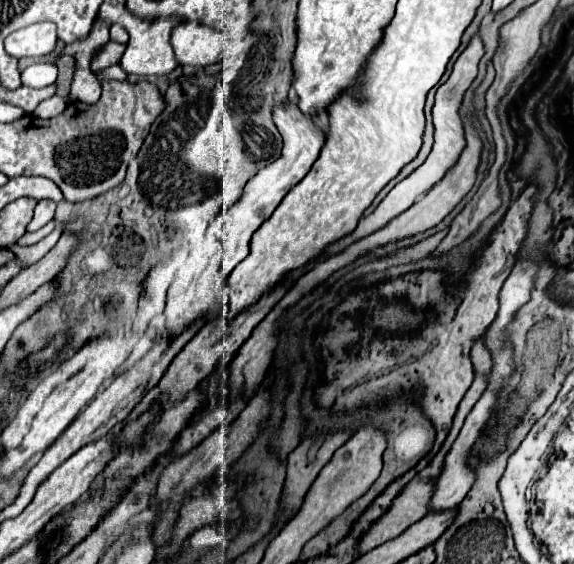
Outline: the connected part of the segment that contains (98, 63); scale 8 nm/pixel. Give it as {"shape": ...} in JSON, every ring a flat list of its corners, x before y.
{"shape":[[109,42,109,44,95,56,91,68,93,68,95,72,101,72,101,70,105,70,105,68,109,68,109,66,113,66,113,64,119,64,119,60,121,60,125,48,127,48,125,44]]}

